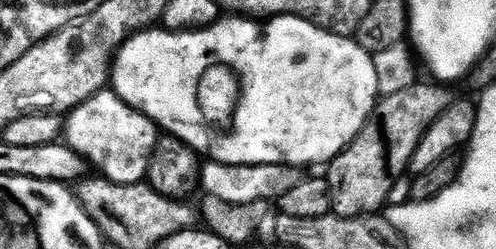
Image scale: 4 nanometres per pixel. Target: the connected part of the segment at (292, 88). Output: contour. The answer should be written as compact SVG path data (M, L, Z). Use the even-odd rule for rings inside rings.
M228 16L205 30L186 30L177 32L163 28L149 28L132 35L131 38L114 55L110 71L110 86L117 96L138 112L145 114L156 123L161 131L171 137L180 138L191 150L201 156L207 156L213 162L238 164L239 166L320 166L336 158L362 132L362 128L376 111L376 104L381 97L378 86L378 75L375 72L373 55L364 51L355 37L343 38L326 32L301 18L267 19L266 24L247 16Z

